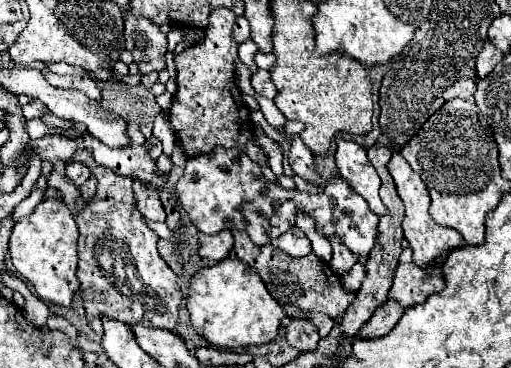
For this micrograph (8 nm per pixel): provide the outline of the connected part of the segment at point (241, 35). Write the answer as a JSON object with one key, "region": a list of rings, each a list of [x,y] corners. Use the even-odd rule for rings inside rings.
{"region":[[[238,17],[236,21],[234,21],[234,27],[232,27],[232,39],[240,45],[240,43],[244,43],[244,41],[248,41],[248,21],[244,19],[244,17]]]}

